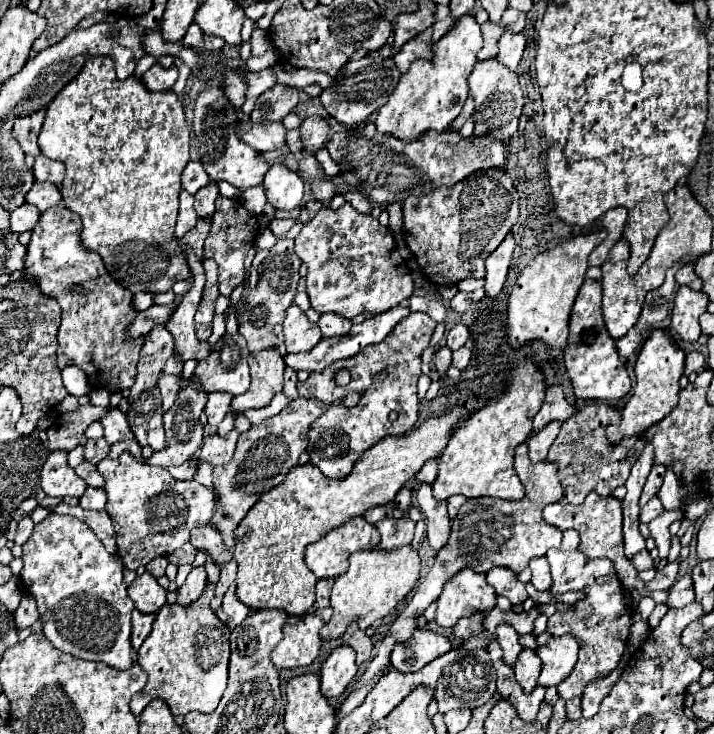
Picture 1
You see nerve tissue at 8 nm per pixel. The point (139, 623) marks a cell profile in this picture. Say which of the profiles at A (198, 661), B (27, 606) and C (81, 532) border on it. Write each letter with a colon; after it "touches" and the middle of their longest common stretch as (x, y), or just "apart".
A: touches (148, 635)
B: apart
C: touches (130, 632)

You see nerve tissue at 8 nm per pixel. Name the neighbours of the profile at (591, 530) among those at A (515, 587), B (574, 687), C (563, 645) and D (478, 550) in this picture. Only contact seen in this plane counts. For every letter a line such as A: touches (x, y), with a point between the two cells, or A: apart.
A: apart
B: touches (585, 555)
C: apart
D: touches (546, 521)

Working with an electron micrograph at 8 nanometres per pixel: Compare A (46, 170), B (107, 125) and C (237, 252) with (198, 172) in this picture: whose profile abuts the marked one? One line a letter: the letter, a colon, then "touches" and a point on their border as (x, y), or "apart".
A: apart
B: touches (181, 174)
C: apart

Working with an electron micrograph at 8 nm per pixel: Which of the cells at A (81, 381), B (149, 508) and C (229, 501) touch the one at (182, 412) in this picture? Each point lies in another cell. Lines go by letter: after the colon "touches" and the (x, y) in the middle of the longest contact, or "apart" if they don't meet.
A: apart
B: touches (136, 459)
C: apart

